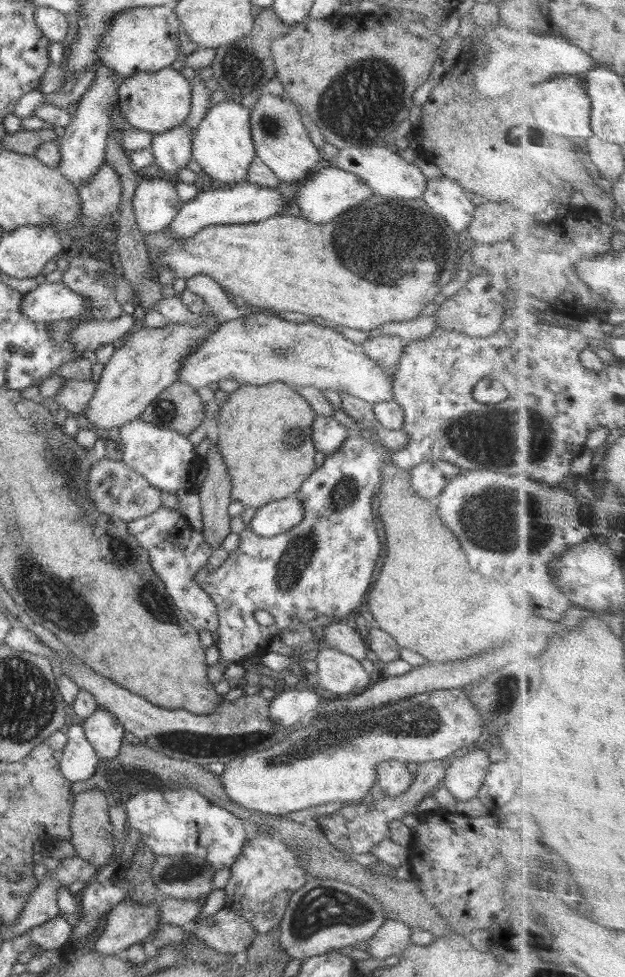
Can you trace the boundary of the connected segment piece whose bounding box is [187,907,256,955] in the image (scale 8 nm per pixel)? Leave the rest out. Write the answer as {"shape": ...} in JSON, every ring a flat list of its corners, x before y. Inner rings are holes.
{"shape":[[226,907,187,927,196,939,204,941,208,947,231,955,247,950,256,934,248,920]]}

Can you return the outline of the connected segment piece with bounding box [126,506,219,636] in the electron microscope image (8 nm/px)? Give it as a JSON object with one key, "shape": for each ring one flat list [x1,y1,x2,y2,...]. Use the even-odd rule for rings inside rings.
{"shape":[[160,506,156,512,132,520,128,523,128,531,136,537,140,547,148,550,148,558,152,561,153,572,164,580,168,595,172,596,175,606,186,616,197,632,207,629,215,636,219,626,217,607,213,596,208,595,198,584,195,578,208,563,212,552,210,544,202,534,192,530,188,519,170,507]]}

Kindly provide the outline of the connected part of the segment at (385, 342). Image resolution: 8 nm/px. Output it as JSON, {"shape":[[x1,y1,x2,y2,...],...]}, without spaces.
{"shape":[[380,334,366,339,362,344,362,350,370,360,374,360,383,372,392,375,396,367,400,365,400,357,403,351,403,341,398,336]]}

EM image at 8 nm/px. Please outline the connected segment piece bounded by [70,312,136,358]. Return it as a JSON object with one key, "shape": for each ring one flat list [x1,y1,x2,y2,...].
{"shape":[[122,313,114,319,78,321,70,331,71,342,76,347,76,356,82,357,86,349,96,350,99,346,107,346,114,340,124,339,126,332,132,328,136,315]]}

